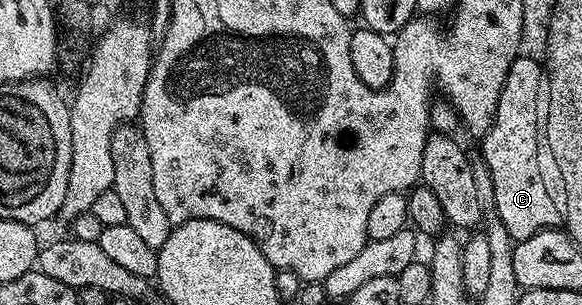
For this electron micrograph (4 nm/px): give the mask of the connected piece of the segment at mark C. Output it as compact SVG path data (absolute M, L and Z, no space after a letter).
M523 54L515 58L513 65L509 65L509 77L505 81L505 89L501 91L501 101L498 102L495 121L489 133L482 136L483 155L482 162L487 164L487 171L493 181L495 194L494 214L509 233L512 241L528 239L542 231L558 228L564 222L565 215L555 204L553 196L547 192L547 183L543 180L543 167L539 164L539 147L541 151L541 103L539 107L539 94L545 91L545 67L538 59L530 59Z

